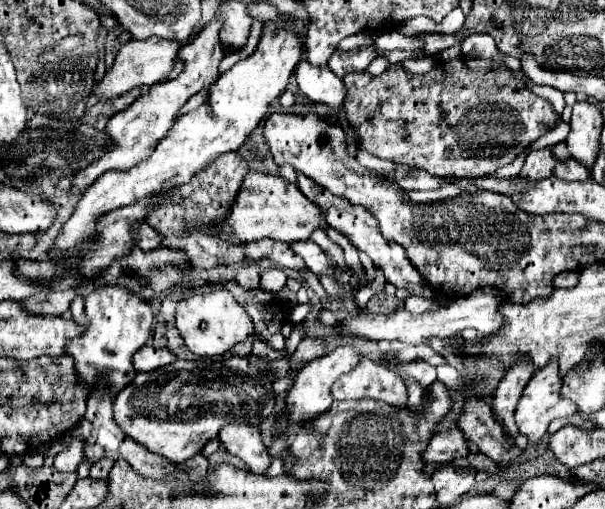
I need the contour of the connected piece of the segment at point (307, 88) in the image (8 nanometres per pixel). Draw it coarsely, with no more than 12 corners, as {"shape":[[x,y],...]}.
{"shape":[[306,55],[294,77],[312,103],[332,115],[344,107],[346,87],[330,67],[314,67]]}

